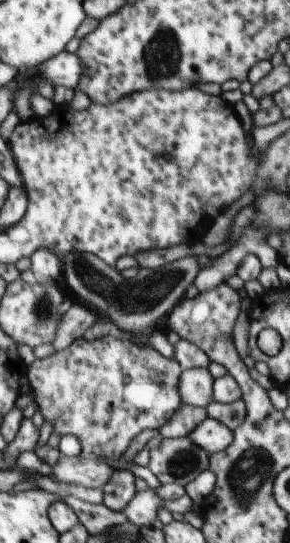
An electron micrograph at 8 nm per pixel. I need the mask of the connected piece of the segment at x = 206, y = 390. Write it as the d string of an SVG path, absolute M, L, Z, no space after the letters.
M194 367L183 370L179 378L179 395L182 402L200 408L207 408L213 401L215 378L209 369Z

